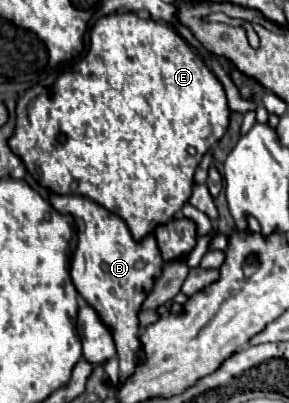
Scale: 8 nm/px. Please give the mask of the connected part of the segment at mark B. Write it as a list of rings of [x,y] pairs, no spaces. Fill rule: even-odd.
[[[50,195],[50,203],[56,211],[68,213],[74,219],[74,229],[78,235],[78,247],[72,257],[72,281],[82,295],[82,299],[100,315],[104,325],[112,331],[118,359],[120,359],[120,383],[134,375],[136,365],[142,359],[140,341],[140,321],[138,313],[142,309],[148,291],[152,291],[154,281],[162,275],[164,259],[160,255],[154,235],[146,235],[140,243],[132,239],[126,223],[116,215],[108,213],[104,207],[92,203],[86,197],[74,195]]]

